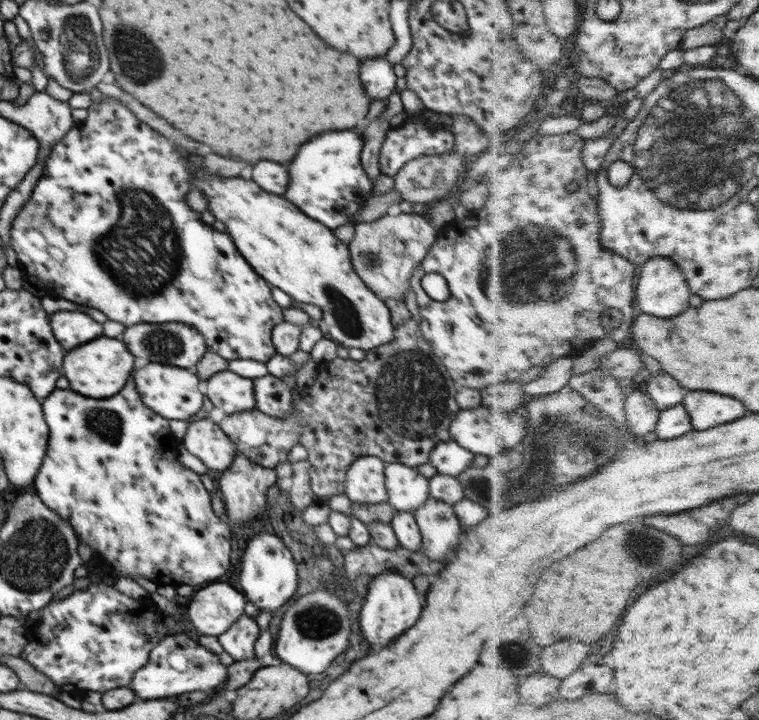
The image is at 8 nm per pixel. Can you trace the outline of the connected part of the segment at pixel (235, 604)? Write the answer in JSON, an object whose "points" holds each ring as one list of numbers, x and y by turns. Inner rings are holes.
{"points":[[226,582,198,587,187,604,188,618,196,635,224,634,244,613,245,596,236,586]]}

